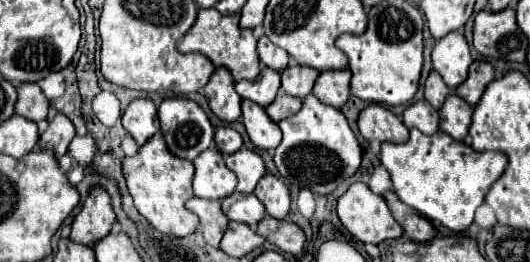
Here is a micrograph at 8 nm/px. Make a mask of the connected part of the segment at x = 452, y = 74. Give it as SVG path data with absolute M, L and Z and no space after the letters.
M458 31L442 37L432 49L432 65L450 89L456 89L466 79L470 63L468 43Z

